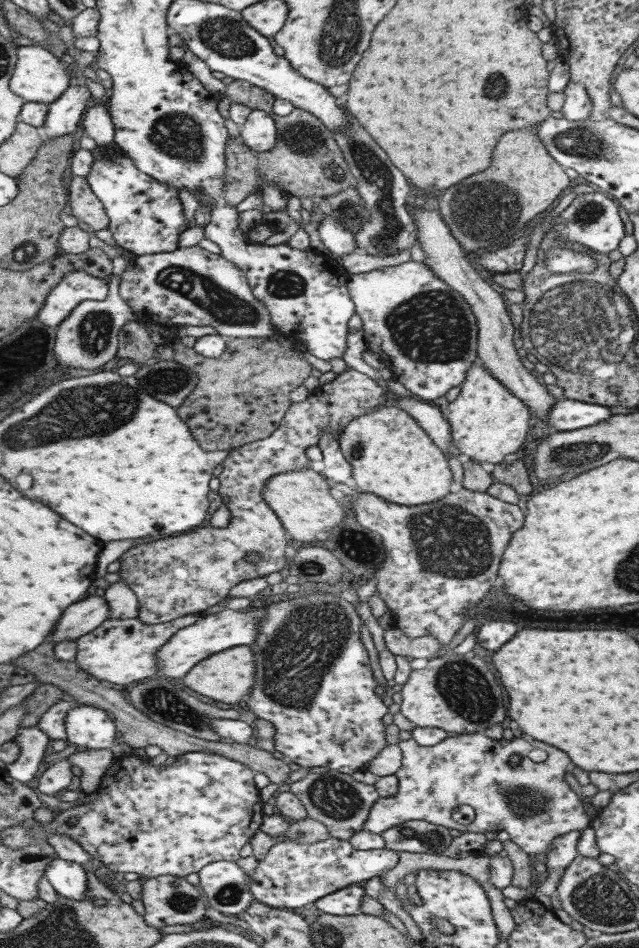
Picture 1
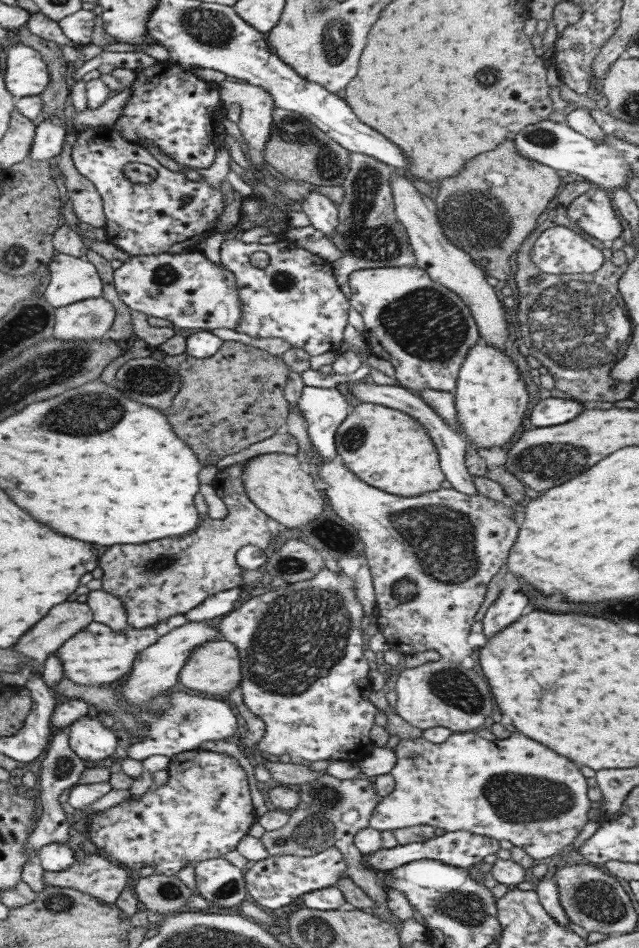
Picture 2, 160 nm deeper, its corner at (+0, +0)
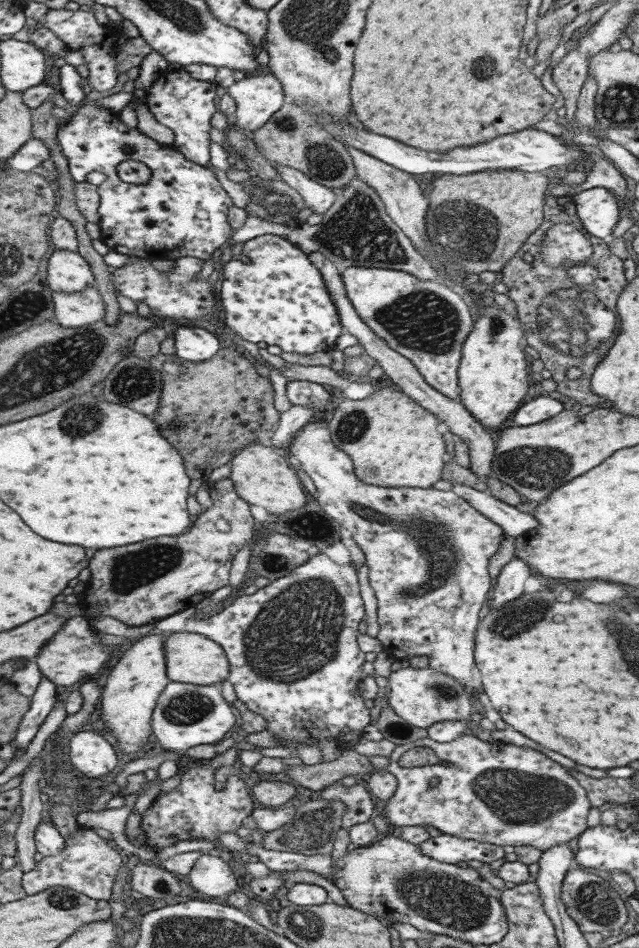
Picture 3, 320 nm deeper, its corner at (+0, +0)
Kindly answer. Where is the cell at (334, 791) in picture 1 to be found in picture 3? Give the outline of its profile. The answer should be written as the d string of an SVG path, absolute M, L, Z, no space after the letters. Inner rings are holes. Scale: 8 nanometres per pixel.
M332 782L321 790L322 799L341 801L344 805L340 828L346 832L351 826L367 822L375 815L377 806L370 796L365 790L365 782L357 782L351 787L345 787L341 782Z

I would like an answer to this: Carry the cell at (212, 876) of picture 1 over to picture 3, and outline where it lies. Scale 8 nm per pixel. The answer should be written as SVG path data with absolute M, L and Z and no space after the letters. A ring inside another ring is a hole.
M203 853L183 878L187 889L193 889L205 896L224 898L235 891L237 881L229 862Z

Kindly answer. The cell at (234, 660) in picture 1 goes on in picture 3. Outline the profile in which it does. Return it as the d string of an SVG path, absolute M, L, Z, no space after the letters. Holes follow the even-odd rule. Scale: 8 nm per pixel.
M191 632L166 634L163 641L165 672L171 682L194 685L218 685L228 676L228 662L223 649L212 640Z

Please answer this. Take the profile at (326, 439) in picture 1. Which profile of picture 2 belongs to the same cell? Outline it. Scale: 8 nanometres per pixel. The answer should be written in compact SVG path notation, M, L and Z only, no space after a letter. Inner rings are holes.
M302 386L296 401L301 416L305 419L306 433L315 446L318 456L324 461L333 461L336 456L334 434L338 424L347 416L349 406L345 394L338 388Z

